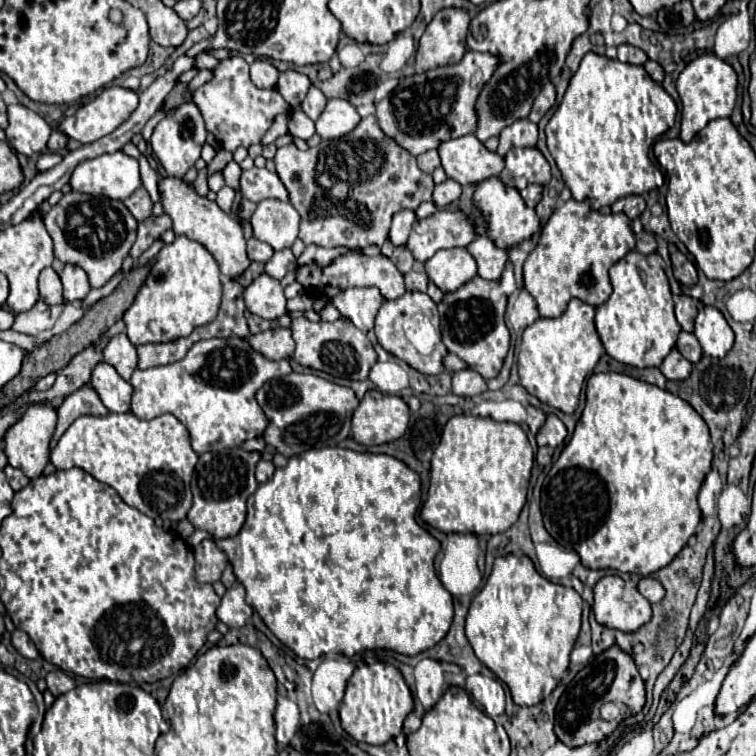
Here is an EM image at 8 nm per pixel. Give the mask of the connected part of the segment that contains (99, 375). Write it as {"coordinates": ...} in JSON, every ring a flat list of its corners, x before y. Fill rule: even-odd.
{"coordinates":[[100,362,92,372,90,386,100,394,104,406,110,412,128,412,134,388,130,382,120,378,120,374,106,362]]}

